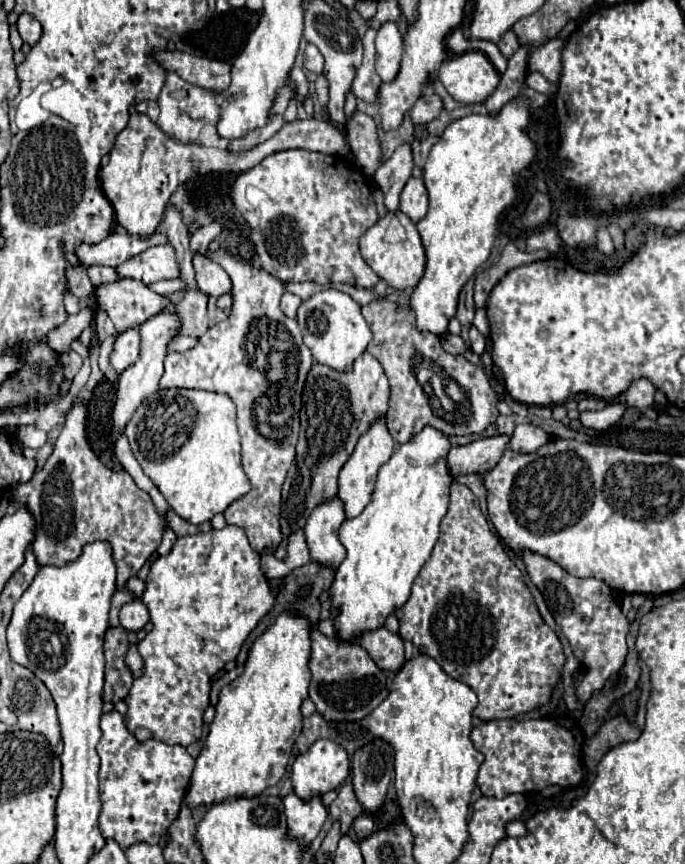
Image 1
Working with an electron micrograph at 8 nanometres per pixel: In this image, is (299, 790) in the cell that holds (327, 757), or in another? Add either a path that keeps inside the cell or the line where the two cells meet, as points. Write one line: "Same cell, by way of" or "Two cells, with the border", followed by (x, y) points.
Same cell, by way of (313, 779)

